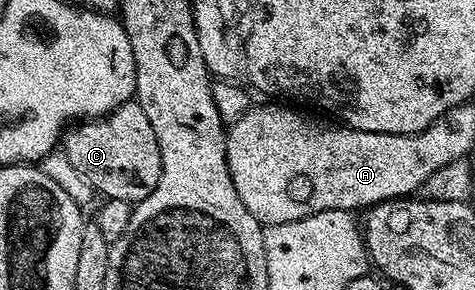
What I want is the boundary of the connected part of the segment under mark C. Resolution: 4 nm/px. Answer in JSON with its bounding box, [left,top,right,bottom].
[61,100,161,203]

